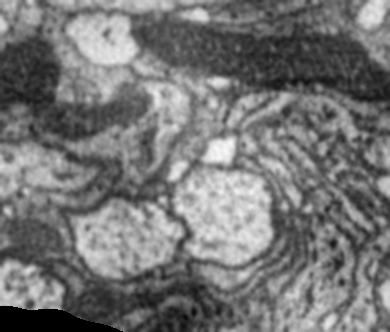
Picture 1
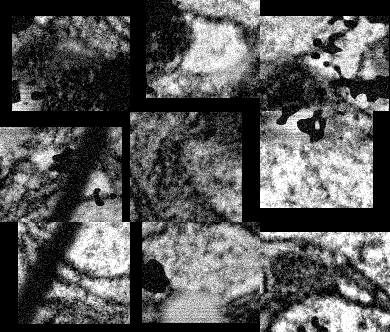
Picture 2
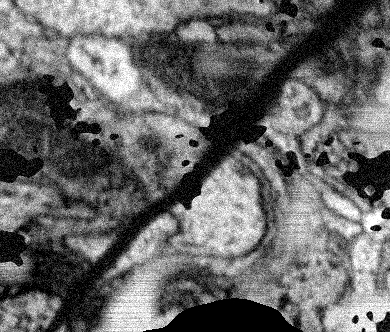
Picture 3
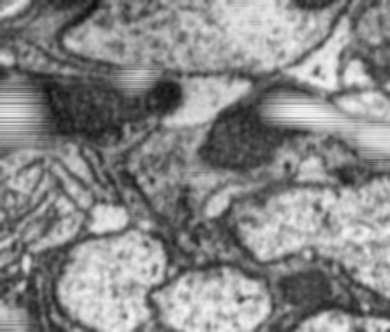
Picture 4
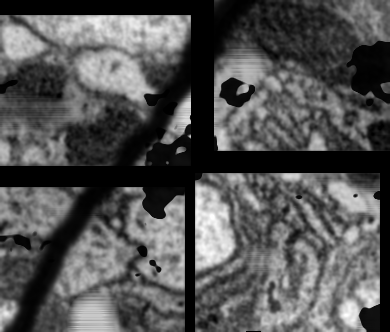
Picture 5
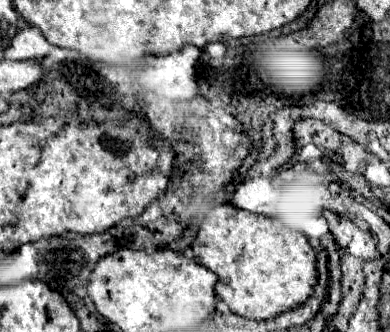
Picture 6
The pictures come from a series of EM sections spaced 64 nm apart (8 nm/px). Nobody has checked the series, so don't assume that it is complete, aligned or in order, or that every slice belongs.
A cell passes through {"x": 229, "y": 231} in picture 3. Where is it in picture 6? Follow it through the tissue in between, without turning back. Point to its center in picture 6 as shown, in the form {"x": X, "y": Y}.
{"x": 264, "y": 267}

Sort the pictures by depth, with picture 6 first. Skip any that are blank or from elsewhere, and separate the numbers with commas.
6, 2, 4, 5, 1, 3

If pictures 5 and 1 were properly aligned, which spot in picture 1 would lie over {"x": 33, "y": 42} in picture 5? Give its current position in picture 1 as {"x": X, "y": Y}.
{"x": 44, "y": 12}

